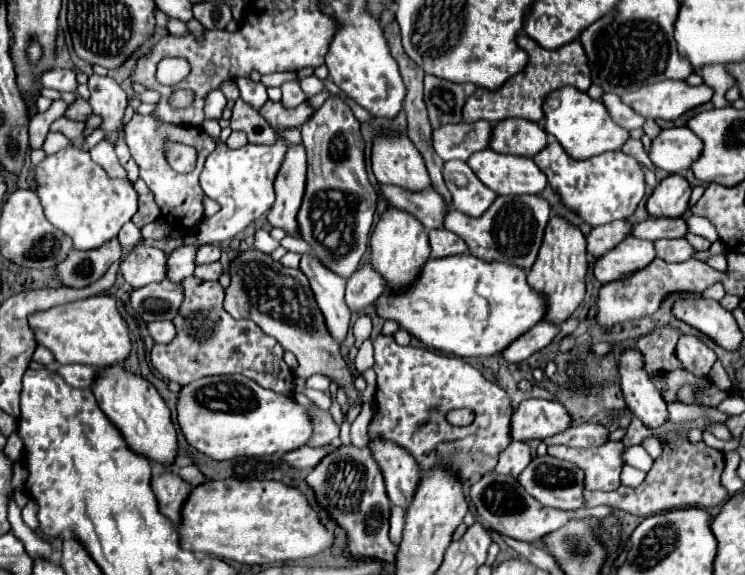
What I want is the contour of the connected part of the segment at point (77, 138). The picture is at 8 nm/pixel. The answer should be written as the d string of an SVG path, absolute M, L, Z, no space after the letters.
M61 117L61 119L57 119L57 121L51 125L51 131L59 131L59 133L63 133L65 137L69 137L73 145L83 147L83 137L81 137L81 133L83 133L83 123L81 123L81 121L71 121L71 119L67 119L67 117Z

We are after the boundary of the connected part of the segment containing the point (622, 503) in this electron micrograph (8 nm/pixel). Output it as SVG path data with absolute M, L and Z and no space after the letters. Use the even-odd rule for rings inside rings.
M673 431L667 435L667 441L663 443L663 455L655 459L653 469L647 473L645 481L639 487L621 485L619 489L609 493L585 489L583 509L609 505L613 509L621 509L637 517L649 517L653 513L663 513L663 511L683 509L683 507L705 507L705 509L715 507L729 497L727 489L721 485L723 469L725 469L723 453L707 447L703 441L697 445L691 445L681 433Z

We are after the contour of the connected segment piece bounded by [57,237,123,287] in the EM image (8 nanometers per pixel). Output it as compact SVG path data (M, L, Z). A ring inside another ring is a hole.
M117 237L91 251L73 249L71 255L67 255L67 259L57 267L57 277L67 287L87 287L89 283L101 279L111 263L119 261L121 251L123 247Z

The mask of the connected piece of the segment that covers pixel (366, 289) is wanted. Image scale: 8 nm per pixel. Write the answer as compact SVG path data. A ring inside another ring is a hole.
M365 259L363 267L355 271L347 281L345 303L353 313L359 313L367 305L371 305L383 291L383 277L371 267L369 259Z

